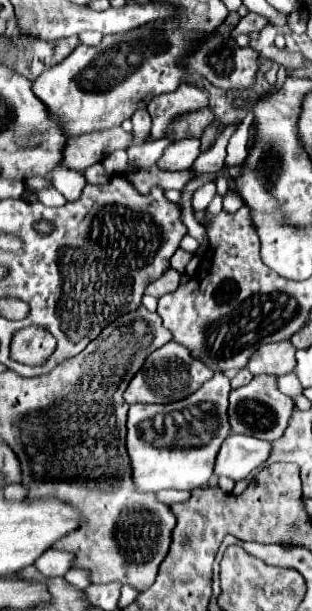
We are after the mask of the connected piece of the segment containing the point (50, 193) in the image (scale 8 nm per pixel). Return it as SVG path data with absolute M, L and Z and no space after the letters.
M51 187L49 189L41 189L41 191L35 191L35 195L37 195L39 203L43 203L47 207L61 207L61 205L67 203L65 197L61 193L57 193L57 189L51 189Z

